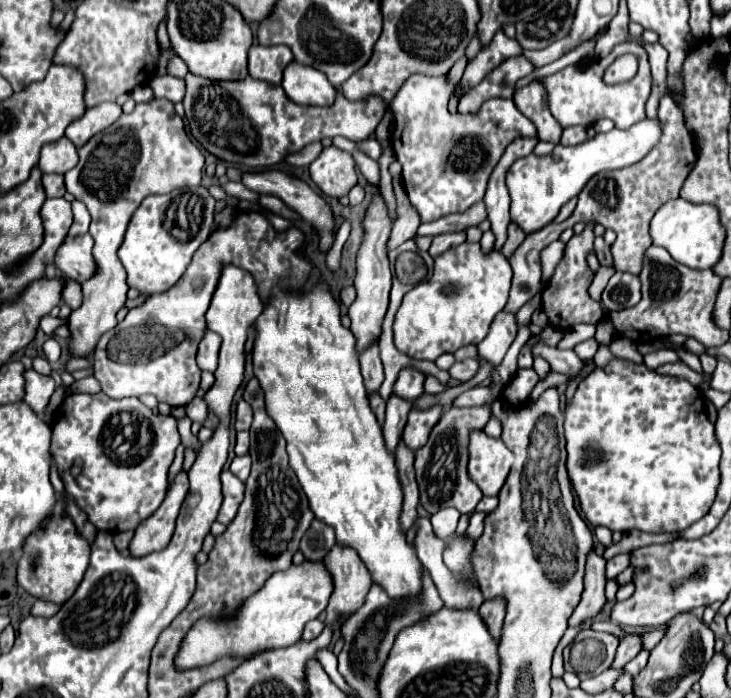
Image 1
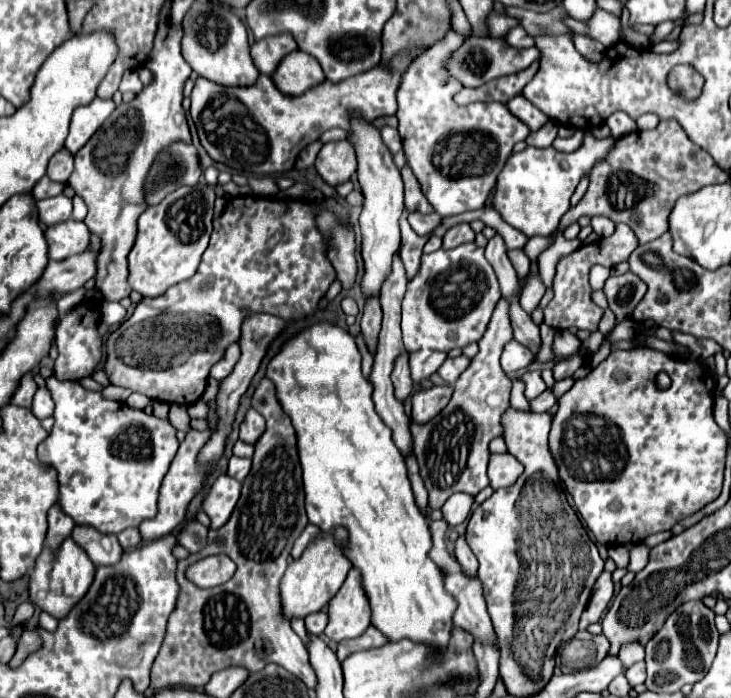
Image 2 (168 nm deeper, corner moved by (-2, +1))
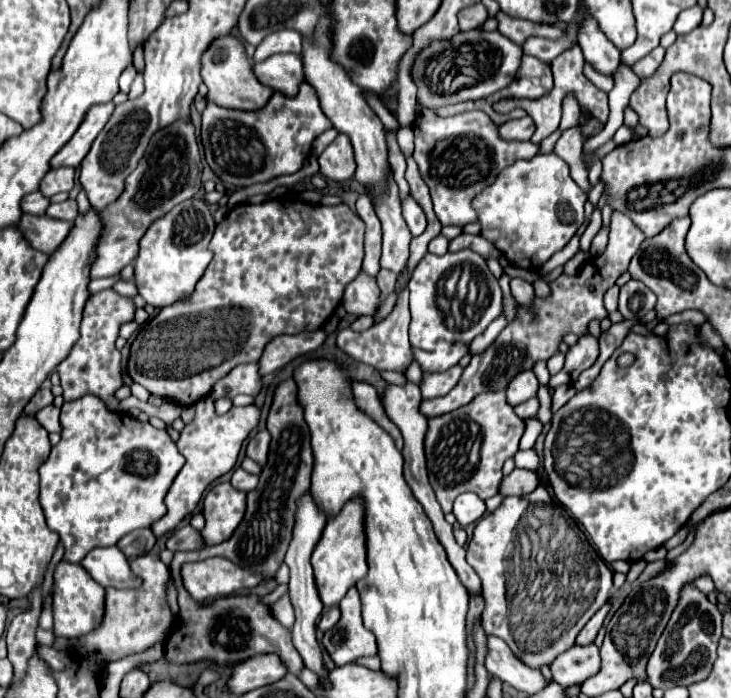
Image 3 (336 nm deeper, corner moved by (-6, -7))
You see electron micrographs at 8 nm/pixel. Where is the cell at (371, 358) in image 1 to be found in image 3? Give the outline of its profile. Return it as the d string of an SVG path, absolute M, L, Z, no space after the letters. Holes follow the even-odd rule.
M381 269L379 275L377 275L377 285L381 289L381 299L385 299L393 289L395 289L395 281L397 281L397 275L389 269Z

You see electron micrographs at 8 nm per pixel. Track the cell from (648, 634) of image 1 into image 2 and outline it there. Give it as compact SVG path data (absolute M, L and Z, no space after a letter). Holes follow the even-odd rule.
M623 643L621 651L619 651L619 657L623 659L625 667L631 667L633 663L637 663L645 657L645 647L641 643Z

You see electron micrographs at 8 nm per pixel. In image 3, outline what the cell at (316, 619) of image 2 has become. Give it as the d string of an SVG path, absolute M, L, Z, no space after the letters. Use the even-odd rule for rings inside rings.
M331 607L331 609L327 609L323 615L321 615L321 621L319 621L319 629L321 631L327 631L327 629L331 629L337 621L339 621L339 617L341 617L341 613L339 613L339 607Z

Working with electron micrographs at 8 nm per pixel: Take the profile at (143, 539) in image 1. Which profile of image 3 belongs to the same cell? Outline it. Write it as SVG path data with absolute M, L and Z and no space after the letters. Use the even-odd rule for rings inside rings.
M209 397L195 403L195 409L197 411L195 411L193 421L183 427L183 431L179 435L179 441L177 441L177 449L185 457L185 465L179 471L179 475L175 477L175 481L173 481L173 485L171 485L167 497L165 497L167 513L151 525L151 529L157 537L173 531L187 515L191 515L193 509L197 507L203 491L215 479L219 479L221 475L229 473L235 467L243 441L259 425L259 417L261 417L259 407L255 407L255 405L231 407L225 415L217 415L215 407L213 407L213 401Z

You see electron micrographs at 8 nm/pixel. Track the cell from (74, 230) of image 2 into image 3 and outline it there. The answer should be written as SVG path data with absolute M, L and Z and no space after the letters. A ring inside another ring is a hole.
M23 213L21 219L17 221L17 229L33 249L49 255L63 243L67 231L71 229L71 223L49 217L49 215Z

